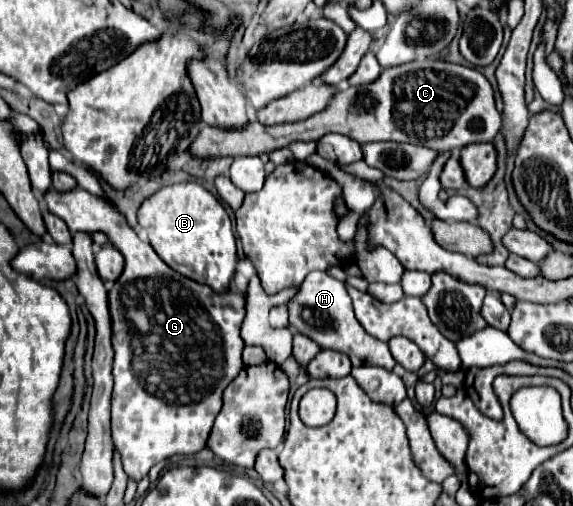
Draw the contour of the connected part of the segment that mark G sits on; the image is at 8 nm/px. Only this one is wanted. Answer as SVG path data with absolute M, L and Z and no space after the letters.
M76 187L72 193L56 193L54 189L50 189L46 195L44 195L44 201L48 203L48 209L58 215L72 233L76 231L86 231L86 233L96 233L96 231L102 231L108 235L108 239L112 241L112 245L124 255L124 271L122 275L118 277L118 281L114 283L114 287L108 291L108 307L110 307L110 319L112 319L112 349L114 349L114 391L112 391L112 437L114 437L114 445L116 445L116 451L120 453L122 457L122 465L124 465L124 471L128 477L140 481L144 475L148 475L150 467L156 465L158 461L162 459L168 459L172 455L192 455L200 449L206 447L206 439L208 439L208 433L214 425L214 419L216 415L220 413L220 407L222 407L222 391L226 389L226 385L236 377L236 373L240 373L240 369L244 367L242 363L242 349L244 349L244 341L240 337L240 327L242 327L242 321L246 317L246 297L244 293L238 293L234 291L232 287L224 293L214 293L208 285L202 285L202 283L196 283L180 273L176 273L174 269L170 269L158 255L156 251L152 249L150 243L142 241L136 231L128 225L126 217L118 211L118 207L114 203L110 203L108 199L104 197L98 197L98 195L92 195L88 193L86 189L80 189Z

